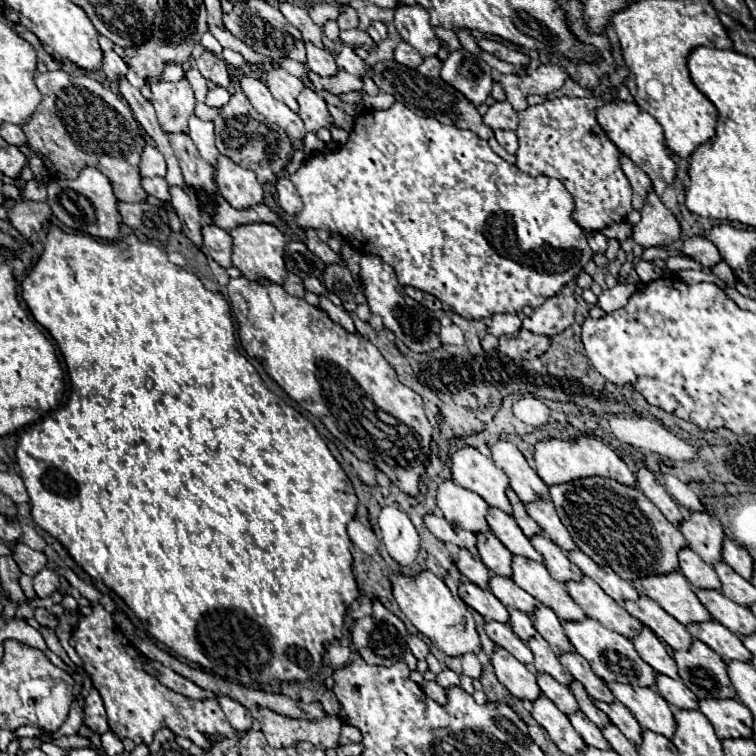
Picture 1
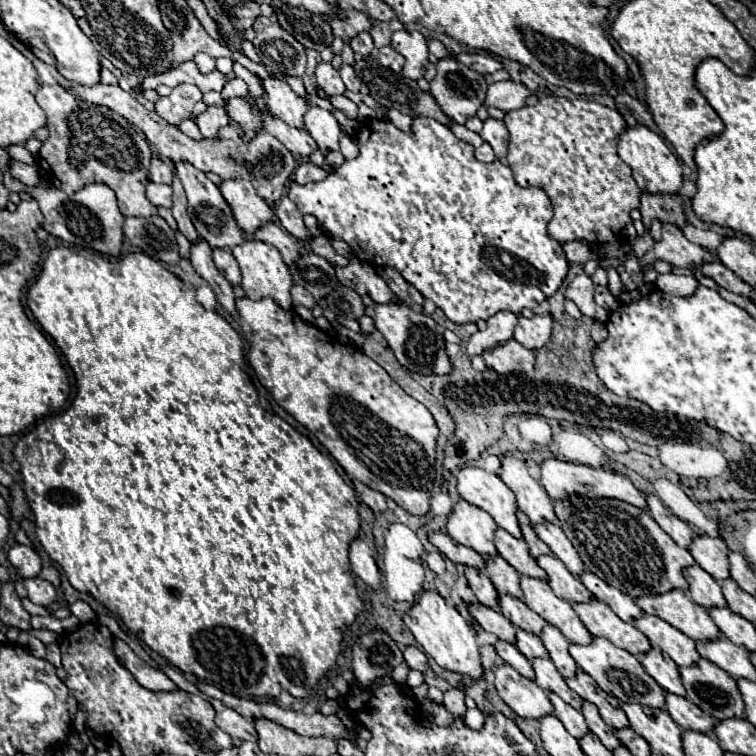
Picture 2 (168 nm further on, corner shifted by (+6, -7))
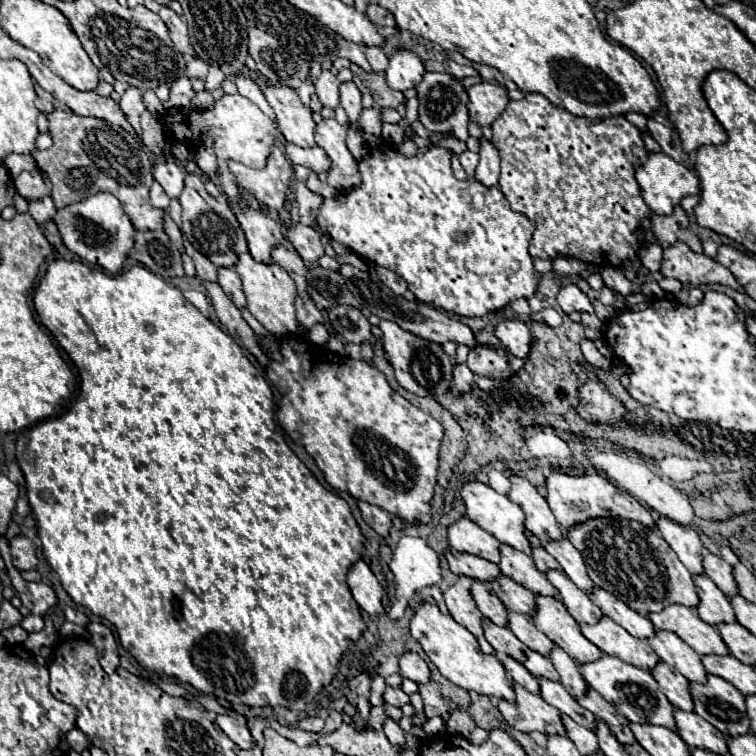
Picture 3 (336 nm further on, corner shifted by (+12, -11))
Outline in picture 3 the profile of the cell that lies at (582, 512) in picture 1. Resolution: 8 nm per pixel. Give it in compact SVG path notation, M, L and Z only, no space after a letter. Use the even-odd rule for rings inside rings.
M596 517L568 527L566 537L580 551L594 585L604 587L604 591L616 595L616 599L624 601L630 609L646 615L648 611L660 611L670 603L688 607L698 603L690 571L658 531L622 517Z

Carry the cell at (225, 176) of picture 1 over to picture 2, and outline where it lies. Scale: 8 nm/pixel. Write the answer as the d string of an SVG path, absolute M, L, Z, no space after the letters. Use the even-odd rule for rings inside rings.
M242 179L222 181L220 191L222 191L224 199L228 201L228 205L232 207L232 213L234 213L238 225L246 233L254 233L262 225L276 221L274 211L266 205L266 201L262 197L256 195L250 181L242 181Z

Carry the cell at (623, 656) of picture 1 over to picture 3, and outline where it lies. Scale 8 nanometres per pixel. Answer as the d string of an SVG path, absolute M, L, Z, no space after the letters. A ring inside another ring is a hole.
M602 655L598 661L592 663L582 663L578 665L580 675L584 677L584 681L598 691L608 703L612 703L616 707L618 713L622 713L628 721L636 721L636 723L652 723L652 725L662 725L674 731L674 719L672 719L672 703L666 699L666 695L660 691L658 683L652 679L650 671L638 669L618 657L612 655Z

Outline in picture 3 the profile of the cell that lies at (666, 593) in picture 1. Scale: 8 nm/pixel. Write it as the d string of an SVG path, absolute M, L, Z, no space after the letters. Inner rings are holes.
M668 605L660 613L648 613L646 615L656 629L666 629L676 633L680 639L684 639L698 655L714 653L714 655L726 655L728 647L722 641L716 627L704 623L694 607L686 605Z

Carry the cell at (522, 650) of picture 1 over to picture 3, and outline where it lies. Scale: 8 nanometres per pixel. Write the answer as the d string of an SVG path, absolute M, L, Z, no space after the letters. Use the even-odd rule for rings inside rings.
M502 657L502 665L504 665L504 669L506 669L506 673L516 681L516 683L520 683L524 689L528 689L528 691L532 691L532 693L538 693L538 683L536 683L536 677L522 665L522 663L518 663L516 659L512 659L512 657Z

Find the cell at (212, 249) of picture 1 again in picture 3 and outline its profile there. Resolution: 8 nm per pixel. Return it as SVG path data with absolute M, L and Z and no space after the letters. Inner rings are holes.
M218 267L218 283L220 283L220 287L224 289L224 293L232 299L232 303L234 303L238 309L246 305L244 291L242 291L242 283L240 283L240 277L236 275L234 269Z

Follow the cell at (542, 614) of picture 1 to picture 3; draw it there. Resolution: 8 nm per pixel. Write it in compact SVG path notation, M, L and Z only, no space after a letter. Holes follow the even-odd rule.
M558 645L552 647L552 651L548 653L548 659L552 661L552 665L556 667L558 675L560 675L560 683L564 685L564 689L576 697L576 695L584 695L584 691L588 689L586 681L582 679L580 671L578 671L578 665L572 661L572 657L560 649Z

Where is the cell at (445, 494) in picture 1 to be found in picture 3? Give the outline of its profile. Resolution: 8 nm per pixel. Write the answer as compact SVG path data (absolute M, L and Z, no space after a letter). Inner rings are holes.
M462 517L448 527L448 543L460 553L470 553L492 563L500 563L500 541L468 517Z

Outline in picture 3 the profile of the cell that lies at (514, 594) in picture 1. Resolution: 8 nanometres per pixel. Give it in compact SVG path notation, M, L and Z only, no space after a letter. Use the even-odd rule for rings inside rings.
M508 611L508 629L524 643L528 645L530 649L534 651L540 651L542 655L548 653L548 647L554 647L554 643L534 627L534 623L522 615L522 613L516 613L516 611Z

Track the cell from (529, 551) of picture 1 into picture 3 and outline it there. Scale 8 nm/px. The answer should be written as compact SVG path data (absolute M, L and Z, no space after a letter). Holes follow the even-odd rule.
M500 545L500 555L502 555L502 561L500 561L498 567L506 577L514 579L516 583L530 589L532 593L558 597L558 591L546 579L546 575L536 569L530 555L522 553L522 551L518 551L518 549L510 547L510 545Z

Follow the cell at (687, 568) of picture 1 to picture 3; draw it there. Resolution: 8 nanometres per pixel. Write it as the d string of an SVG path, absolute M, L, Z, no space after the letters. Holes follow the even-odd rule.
M694 575L694 585L696 593L700 597L696 611L700 619L704 619L708 625L718 625L718 623L732 623L734 611L726 599L726 595L714 585L714 581L706 575Z

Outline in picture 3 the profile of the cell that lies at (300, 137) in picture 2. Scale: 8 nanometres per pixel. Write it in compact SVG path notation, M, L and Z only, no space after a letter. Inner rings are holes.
M286 143L286 157L296 163L296 165L304 165L316 173L320 171L328 171L330 167L330 159L326 155L324 149L320 149L318 145L316 147L298 147L298 145L292 145L292 143Z

